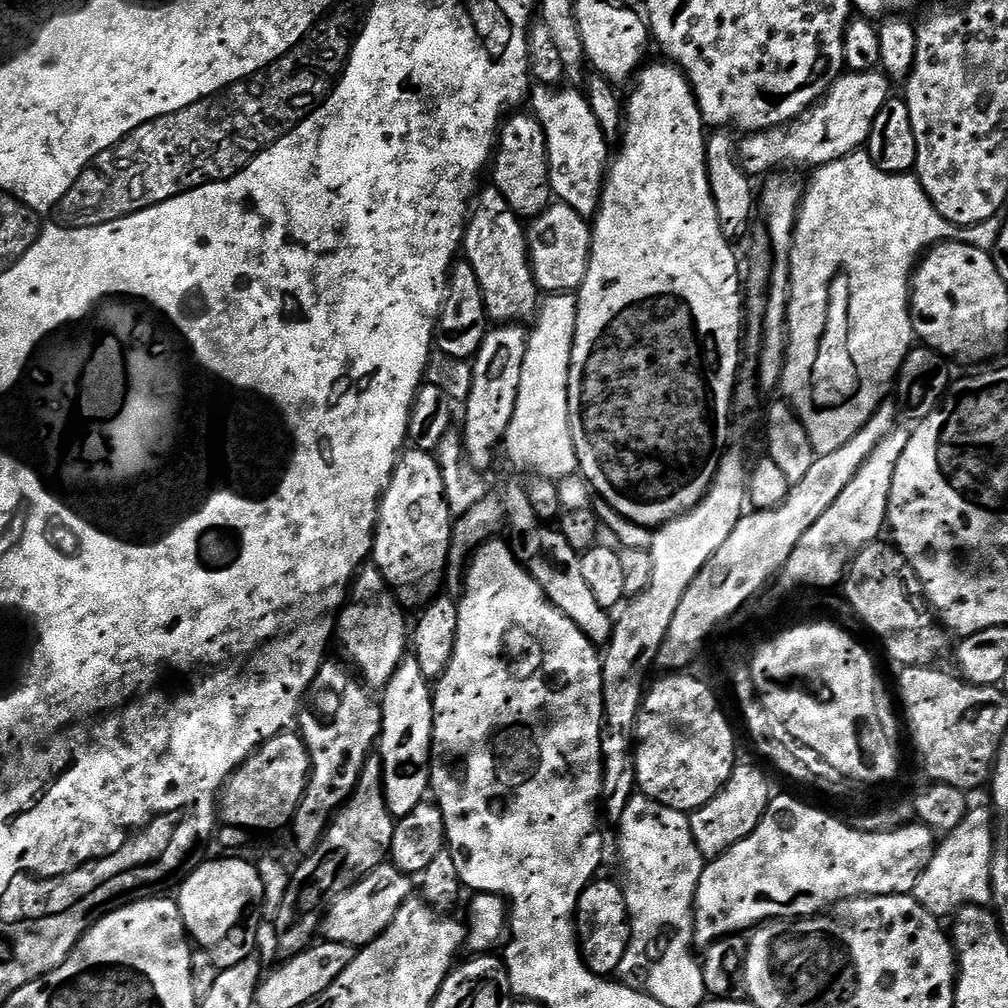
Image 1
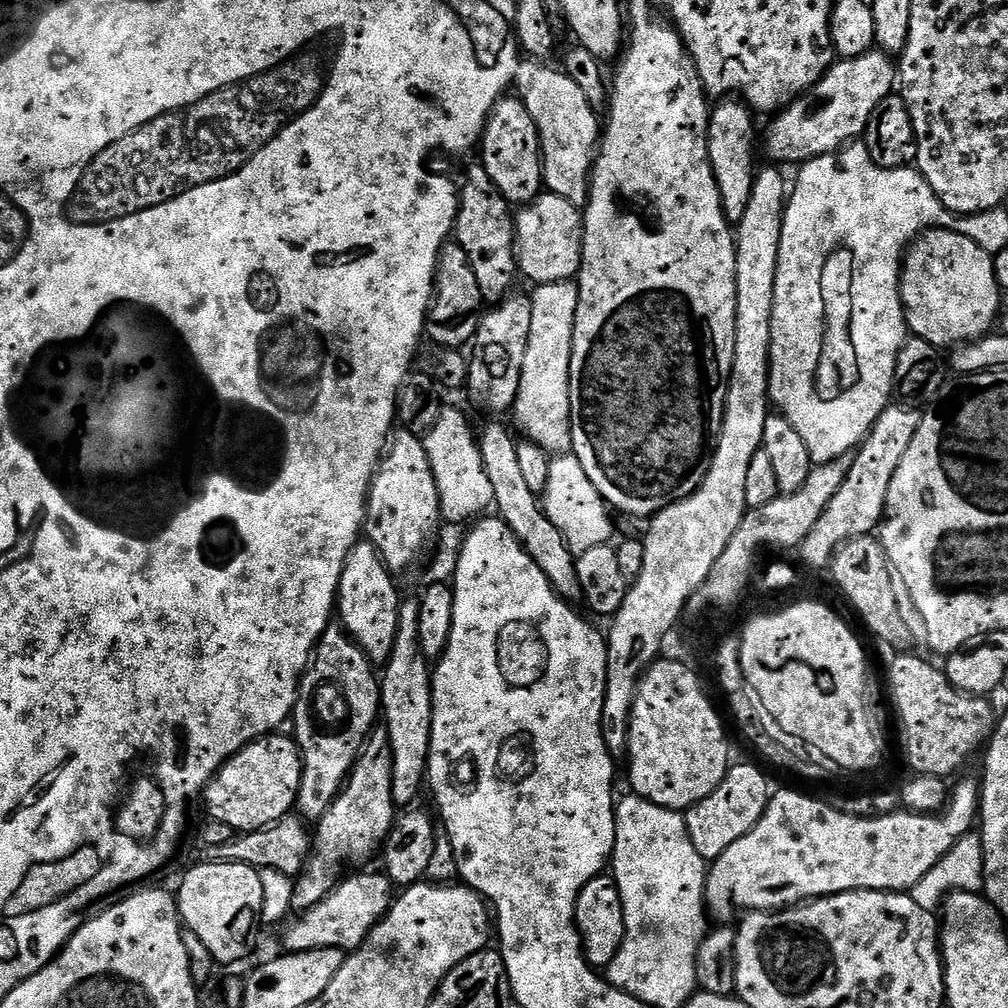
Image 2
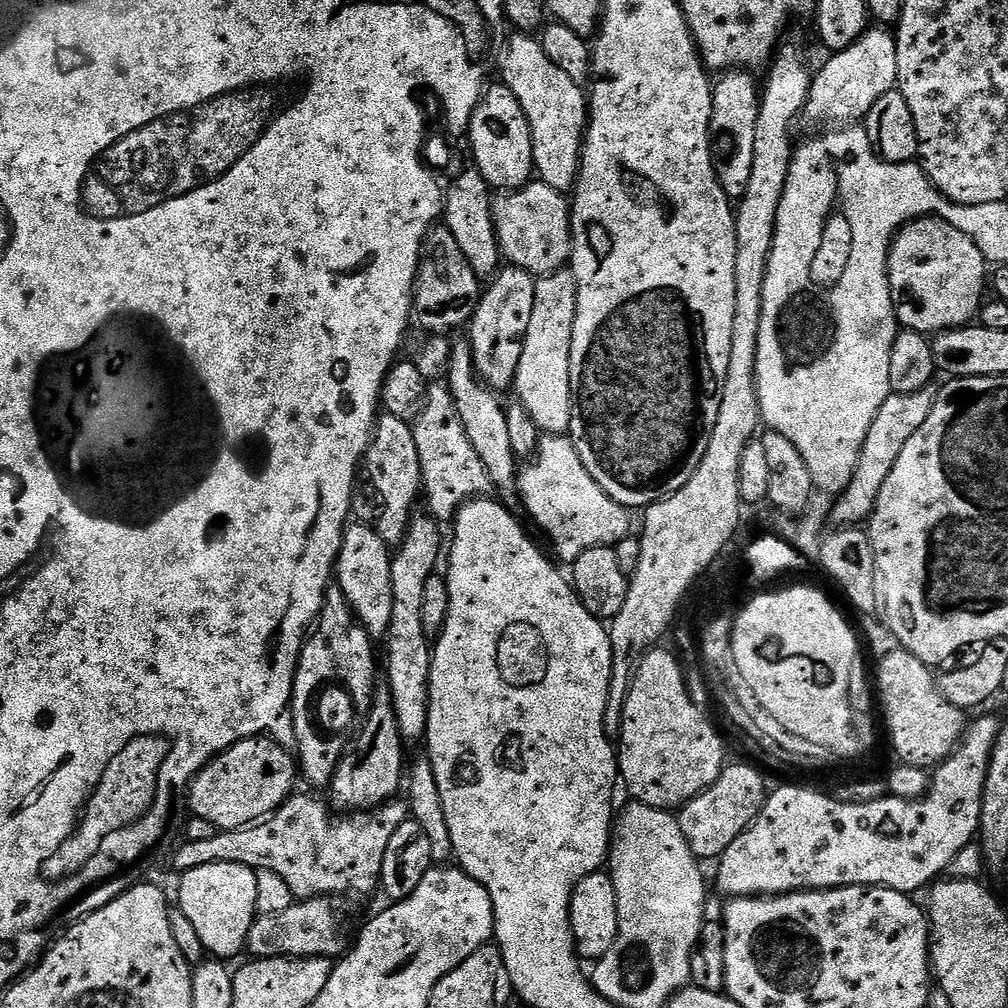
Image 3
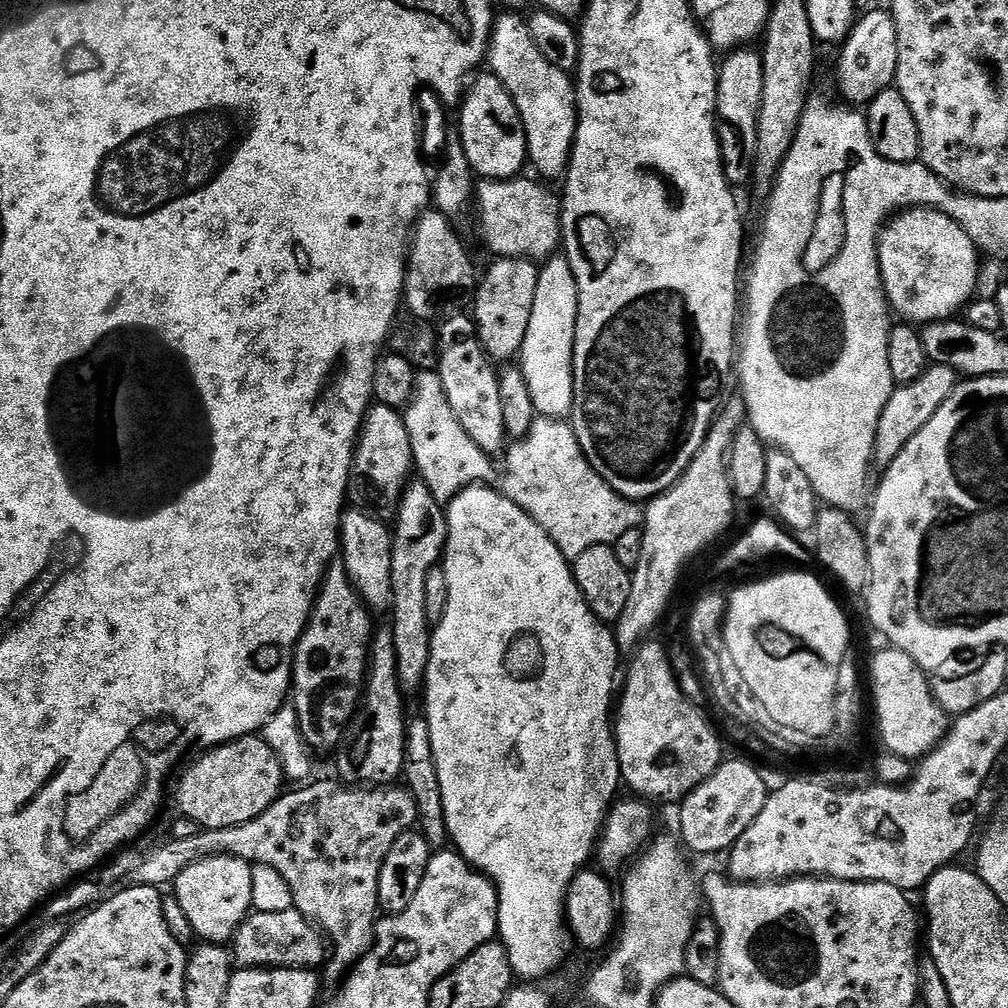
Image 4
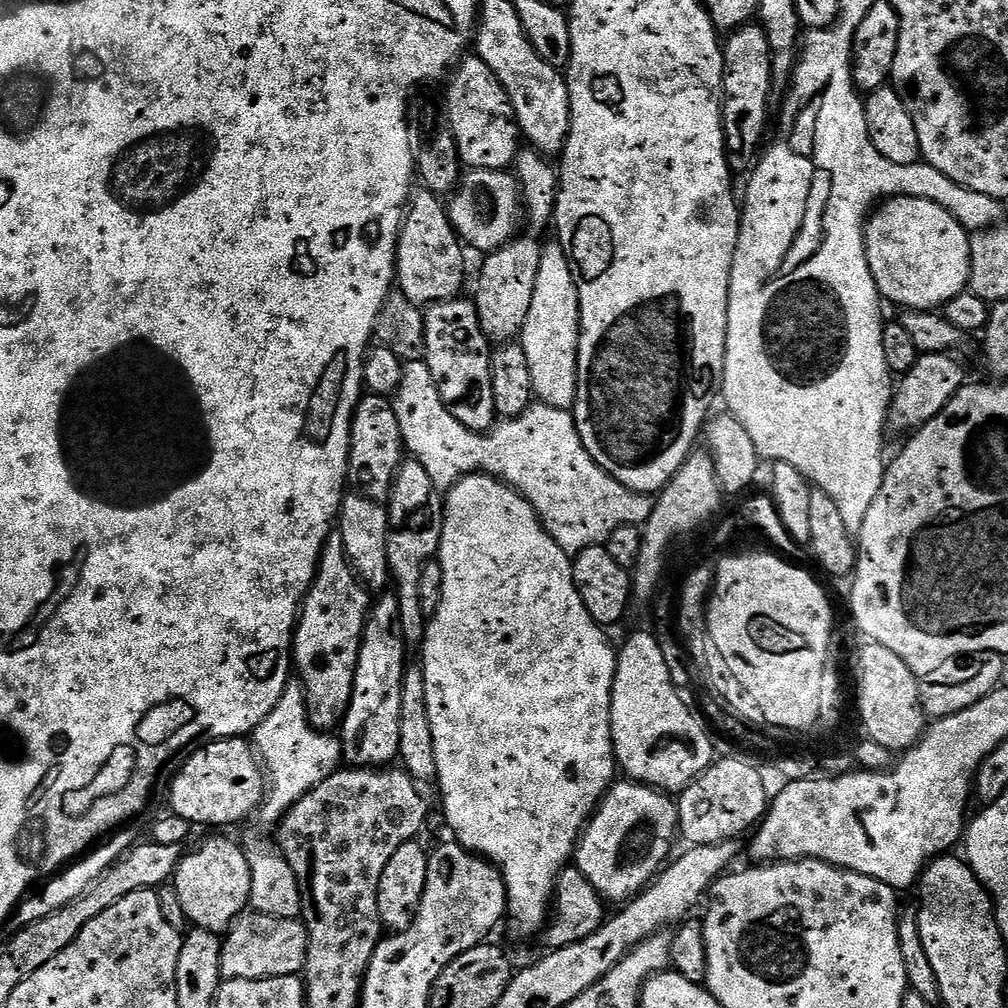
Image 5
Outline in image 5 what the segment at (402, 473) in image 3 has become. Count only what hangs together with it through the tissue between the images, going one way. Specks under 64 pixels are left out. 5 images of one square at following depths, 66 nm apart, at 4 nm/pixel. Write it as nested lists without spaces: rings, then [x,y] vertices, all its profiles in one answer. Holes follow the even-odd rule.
[[[364,394],[352,414],[350,446],[348,447],[348,479],[357,493],[371,496],[373,500],[387,501],[392,480],[405,459],[406,449],[399,429],[393,401],[386,396]]]

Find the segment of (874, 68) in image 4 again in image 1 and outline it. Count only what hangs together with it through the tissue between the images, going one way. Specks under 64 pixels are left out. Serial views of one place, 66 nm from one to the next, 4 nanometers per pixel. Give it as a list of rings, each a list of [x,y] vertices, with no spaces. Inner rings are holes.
[[[878,70],[843,73],[802,115],[785,125],[743,135],[737,141],[737,156],[748,174],[760,178],[784,163],[812,164],[817,168],[859,151],[868,143],[874,118],[890,98],[891,81]]]

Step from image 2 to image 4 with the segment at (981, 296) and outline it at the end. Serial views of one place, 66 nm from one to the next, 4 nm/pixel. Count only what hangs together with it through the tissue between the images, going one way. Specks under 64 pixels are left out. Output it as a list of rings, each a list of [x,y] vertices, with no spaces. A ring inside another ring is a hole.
[[[906,208],[896,213],[880,229],[876,249],[891,311],[913,325],[953,319],[977,295],[981,253],[966,230],[936,208]]]

